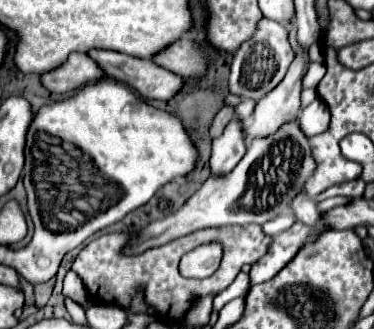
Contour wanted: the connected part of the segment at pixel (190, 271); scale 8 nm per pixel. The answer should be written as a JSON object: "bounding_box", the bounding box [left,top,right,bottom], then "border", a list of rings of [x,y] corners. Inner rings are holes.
{"bounding_box":[180,243,222,279],"border":[[[208,243],[200,245],[192,251],[188,251],[180,261],[180,273],[184,277],[204,279],[212,275],[218,269],[218,263],[222,259],[222,247],[220,243]]]}

